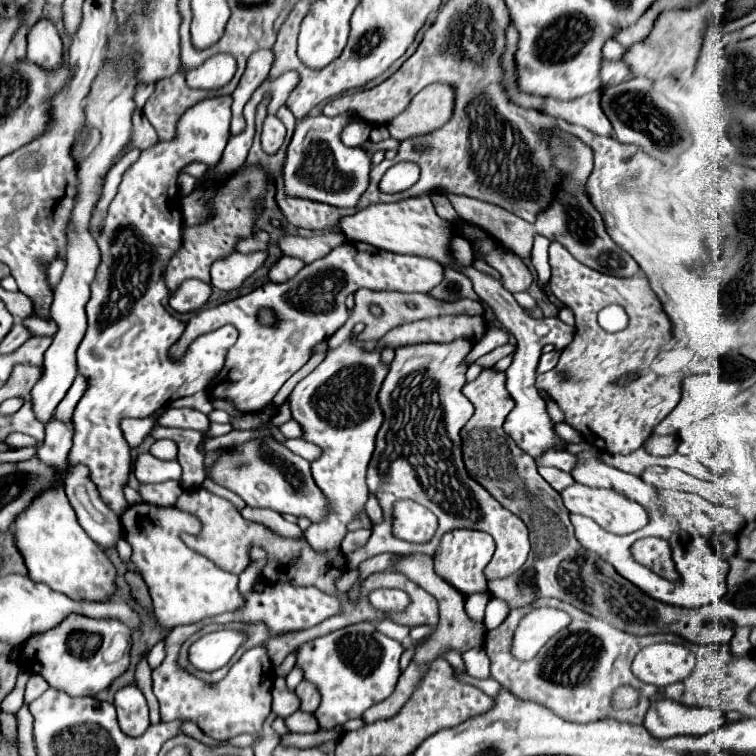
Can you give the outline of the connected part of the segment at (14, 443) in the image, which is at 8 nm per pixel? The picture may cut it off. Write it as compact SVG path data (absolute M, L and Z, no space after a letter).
M14 432L14 434L10 434L8 438L6 438L6 444L10 446L10 448L22 448L22 446L26 446L26 444L38 444L32 436L24 436L24 434L18 434L18 432Z

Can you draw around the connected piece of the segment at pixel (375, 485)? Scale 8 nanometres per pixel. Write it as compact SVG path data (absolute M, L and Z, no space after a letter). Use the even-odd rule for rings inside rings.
M454 340L450 344L420 344L420 346L402 346L400 350L396 350L396 356L390 364L390 372L382 382L382 388L378 392L378 402L380 408L384 412L384 422L378 430L376 436L376 448L372 454L372 460L368 464L368 474L366 474L366 484L370 488L370 492L378 498L382 510L384 510L384 522L376 524L372 528L372 536L370 540L356 552L346 554L346 562L348 568L356 568L360 562L382 554L382 552L392 552L392 554L400 554L400 552L424 552L424 554L434 554L440 538L444 532L454 530L454 528L474 528L474 530L484 530L488 532L494 542L496 542L496 552L490 560L490 564L486 566L486 578L494 580L494 578L506 578L510 574L514 574L524 562L526 556L530 552L530 542L528 542L528 528L526 524L514 516L512 512L508 512L506 508L502 508L496 500L492 500L492 496L472 478L468 478L466 470L464 470L464 462L462 462L462 442L460 442L460 428L468 422L468 418L472 416L472 402L462 394L462 386L466 384L466 366L462 366L464 356L470 352L472 342L468 340ZM398 500L414 500L422 506L426 506L430 512L436 514L438 518L438 530L432 536L432 540L424 542L424 544L414 544L414 542L406 542L400 540L392 534L390 528L390 510L394 510L394 502Z

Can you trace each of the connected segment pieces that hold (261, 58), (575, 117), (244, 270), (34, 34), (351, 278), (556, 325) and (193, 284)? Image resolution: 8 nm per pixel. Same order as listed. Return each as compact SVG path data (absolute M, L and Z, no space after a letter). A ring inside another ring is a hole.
M258 50L248 58L246 70L232 94L232 122L230 122L232 134L238 134L240 130L244 130L242 108L252 96L252 92L258 88L258 84L268 76L270 66L272 66L272 50Z
M592 92L586 94L584 98L564 102L560 104L560 112L564 112L564 116L556 116L556 118L584 126L586 130L598 136L614 136L608 118L604 118L604 112L600 110L600 92Z
M232 252L226 258L220 258L212 264L210 276L212 276L212 286L218 290L234 290L240 288L242 282L252 276L268 258L268 252L252 252L252 254L240 254Z
M42 18L34 24L34 28L28 32L28 50L26 58L42 68L58 68L64 60L64 46L60 40L60 34L56 26Z
M346 242L334 248L326 258L306 264L292 280L274 284L268 282L254 292L236 300L224 302L216 308L198 310L186 334L172 346L172 358L180 358L188 344L200 334L212 332L224 324L236 326L238 342L228 352L222 372L212 380L210 394L216 398L232 398L240 412L258 412L272 402L282 384L302 368L314 344L328 340L348 318L344 300L358 288L370 290L396 290L396 292L428 292L442 278L442 266L424 256L408 256L376 250L364 242ZM258 308L270 308L278 316L274 326L258 326Z
M468 266L464 268L464 274L472 280L472 286L474 286L474 292L478 294L480 302L484 302L486 306L490 306L490 310L494 312L496 320L516 338L516 354L514 354L514 360L510 364L510 368L506 370L506 388L510 392L510 396L514 398L516 406L514 410L506 416L506 422L504 422L504 432L526 452L532 452L532 454L538 454L546 448L550 448L552 444L550 442L562 442L554 430L552 430L552 420L546 412L546 402L544 398L540 396L538 388L536 388L536 366L538 366L538 360L540 360L540 350L542 346L546 344L554 344L556 348L566 348L570 342L572 342L572 336L574 336L574 328L564 324L562 320L558 318L532 318L526 314L526 310L514 300L514 296L504 290L502 282L492 278L492 276L486 276L482 272L478 272L476 268Z
M186 280L178 286L178 290L170 296L168 302L176 312L192 312L202 308L210 294L212 294L210 284L200 280Z

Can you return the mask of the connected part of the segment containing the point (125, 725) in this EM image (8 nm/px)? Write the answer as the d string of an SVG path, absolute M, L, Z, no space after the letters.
M134 682L126 684L114 694L114 706L118 712L118 724L124 734L140 736L150 726L146 698Z

